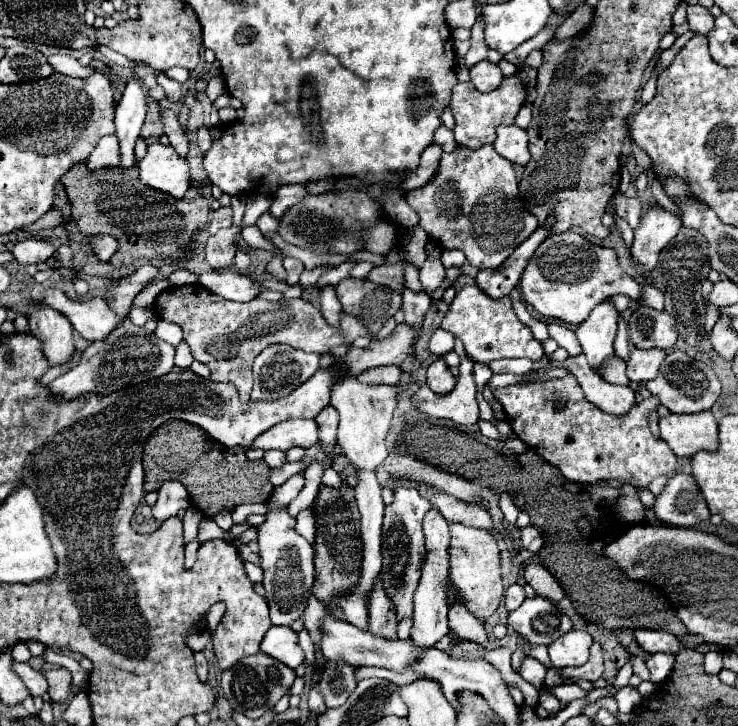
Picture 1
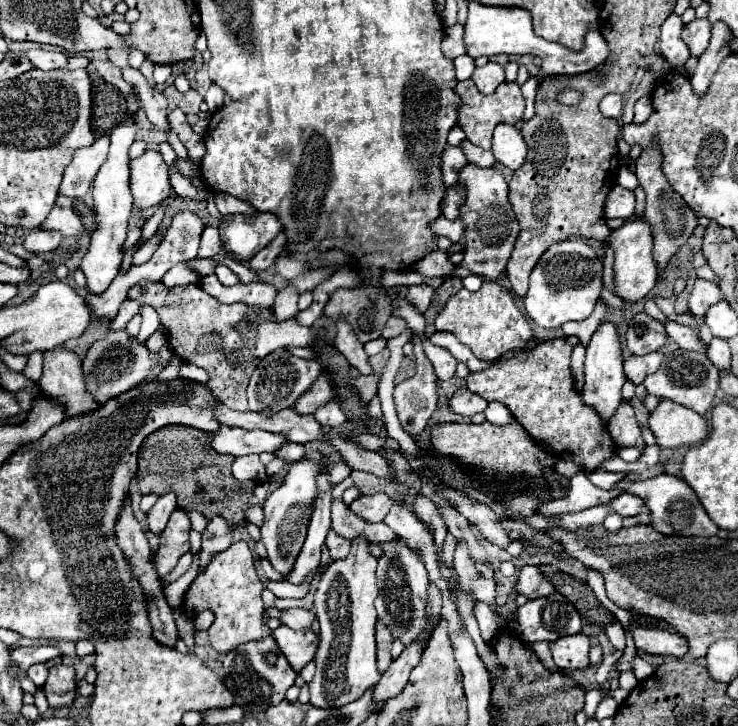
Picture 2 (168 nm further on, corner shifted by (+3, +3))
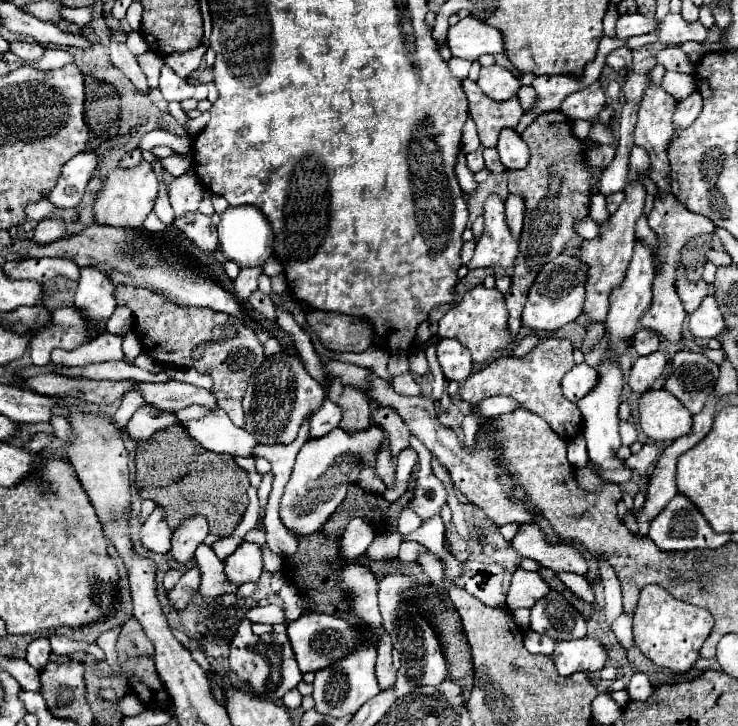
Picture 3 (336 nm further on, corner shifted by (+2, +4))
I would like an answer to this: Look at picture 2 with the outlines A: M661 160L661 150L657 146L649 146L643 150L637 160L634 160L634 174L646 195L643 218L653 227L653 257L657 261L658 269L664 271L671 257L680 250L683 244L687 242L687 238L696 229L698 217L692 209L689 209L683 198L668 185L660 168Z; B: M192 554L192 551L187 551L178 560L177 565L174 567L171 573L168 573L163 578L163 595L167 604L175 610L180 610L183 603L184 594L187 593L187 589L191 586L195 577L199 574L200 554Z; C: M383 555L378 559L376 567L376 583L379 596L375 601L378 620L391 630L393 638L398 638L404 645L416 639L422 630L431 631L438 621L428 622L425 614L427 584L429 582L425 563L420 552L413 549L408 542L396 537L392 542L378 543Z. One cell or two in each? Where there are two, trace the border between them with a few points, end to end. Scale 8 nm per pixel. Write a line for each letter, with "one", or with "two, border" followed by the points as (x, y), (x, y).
A: one
B: two, border (192, 554), (189, 568), (175, 580), (163, 584)
C: one

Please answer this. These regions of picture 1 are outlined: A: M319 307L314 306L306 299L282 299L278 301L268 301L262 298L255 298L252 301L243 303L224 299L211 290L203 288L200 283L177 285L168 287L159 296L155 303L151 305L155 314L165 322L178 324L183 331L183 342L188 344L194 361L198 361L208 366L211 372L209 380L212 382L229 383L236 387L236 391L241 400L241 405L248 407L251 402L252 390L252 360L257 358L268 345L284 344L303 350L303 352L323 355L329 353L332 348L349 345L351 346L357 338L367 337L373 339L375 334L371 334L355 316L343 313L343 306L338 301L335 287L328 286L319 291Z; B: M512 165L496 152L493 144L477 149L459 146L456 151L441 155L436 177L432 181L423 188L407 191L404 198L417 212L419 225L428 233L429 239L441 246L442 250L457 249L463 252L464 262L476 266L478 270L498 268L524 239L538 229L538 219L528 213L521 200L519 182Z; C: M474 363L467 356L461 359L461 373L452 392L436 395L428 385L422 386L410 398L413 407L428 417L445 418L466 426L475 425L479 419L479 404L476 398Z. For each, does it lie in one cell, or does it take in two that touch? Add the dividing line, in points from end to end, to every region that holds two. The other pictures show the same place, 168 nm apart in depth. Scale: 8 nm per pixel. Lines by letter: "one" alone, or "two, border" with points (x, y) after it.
A: two, border (319, 307), (321, 315), (331, 325), (336, 327), (339, 325), (338, 322), (342, 312)
B: one
C: one

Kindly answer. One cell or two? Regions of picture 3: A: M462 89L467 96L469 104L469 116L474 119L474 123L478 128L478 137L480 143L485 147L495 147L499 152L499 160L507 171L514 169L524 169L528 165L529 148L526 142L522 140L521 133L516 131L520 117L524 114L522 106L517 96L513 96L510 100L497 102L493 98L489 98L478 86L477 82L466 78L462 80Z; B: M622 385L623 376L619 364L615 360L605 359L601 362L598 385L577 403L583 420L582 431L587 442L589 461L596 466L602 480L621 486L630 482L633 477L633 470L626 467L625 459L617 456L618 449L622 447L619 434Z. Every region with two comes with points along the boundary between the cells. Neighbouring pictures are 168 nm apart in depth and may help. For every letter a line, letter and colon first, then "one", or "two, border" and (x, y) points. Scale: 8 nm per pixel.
A: two, border (515, 129), (505, 127), (498, 135), (496, 146)
B: one

